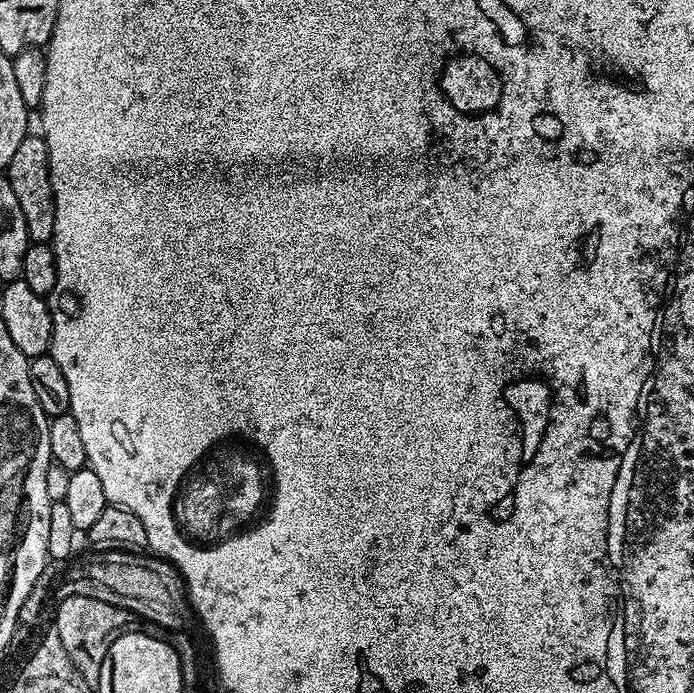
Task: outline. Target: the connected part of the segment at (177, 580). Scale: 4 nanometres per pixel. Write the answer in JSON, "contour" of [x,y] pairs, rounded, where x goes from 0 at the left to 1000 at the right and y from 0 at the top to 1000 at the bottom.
{"contour":[[[144,799],[122,817],[121,825],[133,843],[146,848],[173,876],[202,890],[203,896],[226,899],[246,909],[265,909],[271,905],[274,867],[258,825],[241,808],[223,799]]]}

